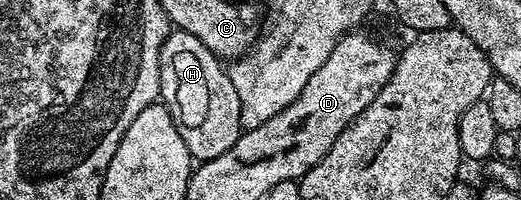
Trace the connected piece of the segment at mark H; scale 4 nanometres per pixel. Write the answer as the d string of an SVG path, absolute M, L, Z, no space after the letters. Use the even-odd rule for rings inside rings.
M172 30L161 45L159 54L159 99L177 125L181 141L189 149L192 160L206 161L221 157L239 140L241 101L226 66L222 67L220 56L213 52L193 33Z

